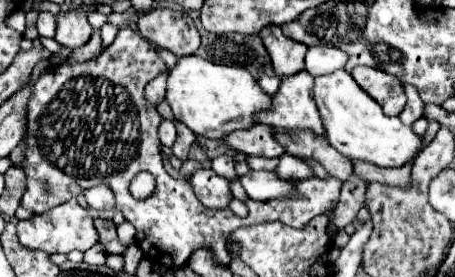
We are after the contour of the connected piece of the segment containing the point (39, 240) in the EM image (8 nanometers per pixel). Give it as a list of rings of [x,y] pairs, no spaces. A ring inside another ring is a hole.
[[[70,199],[64,205],[58,205],[50,211],[44,211],[42,215],[34,215],[26,221],[18,221],[18,239],[28,249],[40,249],[48,255],[52,253],[70,253],[74,249],[88,251],[92,245],[98,243],[98,231],[92,223],[90,213],[78,205],[76,199]]]

